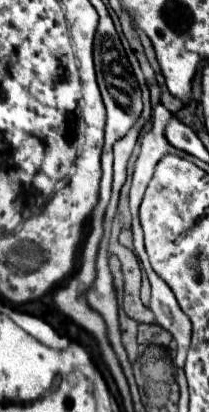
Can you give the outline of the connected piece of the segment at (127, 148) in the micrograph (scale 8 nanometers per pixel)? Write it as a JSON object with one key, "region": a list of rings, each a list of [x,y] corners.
{"region":[[[140,117],[140,121],[136,121],[136,125],[114,145],[114,179],[112,179],[112,197],[110,197],[114,201],[118,201],[120,189],[126,181],[126,165],[128,165],[128,159],[132,155],[132,149],[136,145],[138,133],[144,123],[146,123],[146,117]]]}

